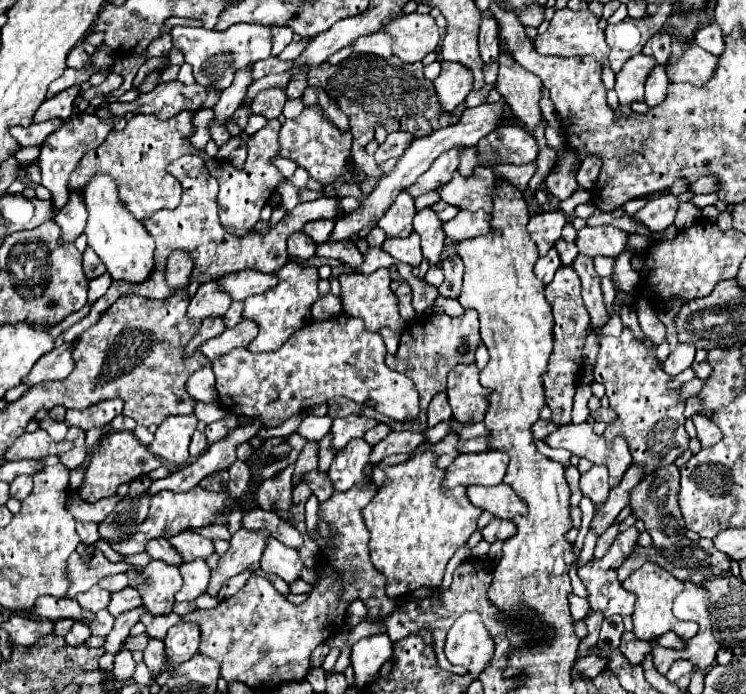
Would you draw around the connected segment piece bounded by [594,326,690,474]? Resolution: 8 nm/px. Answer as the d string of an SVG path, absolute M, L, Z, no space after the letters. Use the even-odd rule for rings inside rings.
M628 326L618 338L604 338L594 364L594 380L606 386L606 396L616 412L616 420L606 426L604 438L610 442L618 434L624 436L634 462L642 464L646 474L658 466L672 464L688 448L690 438L684 430L686 418L680 388L670 388L674 376L662 370L662 362L656 358L656 344L650 338L638 340Z

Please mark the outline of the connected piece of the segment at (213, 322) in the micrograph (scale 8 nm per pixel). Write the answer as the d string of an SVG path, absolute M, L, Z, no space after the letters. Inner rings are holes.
M208 318L208 320L204 320L202 326L200 326L200 330L198 330L198 334L188 342L188 346L186 346L186 354L194 352L200 344L204 344L206 340L210 340L210 338L222 334L224 330L226 330L224 318Z

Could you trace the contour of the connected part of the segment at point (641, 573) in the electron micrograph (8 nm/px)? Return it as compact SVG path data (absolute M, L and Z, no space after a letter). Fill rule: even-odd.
M646 562L638 570L634 570L622 582L622 586L624 586L624 590L636 594L636 614L632 614L632 620L634 620L634 634L640 640L650 640L650 638L662 636L666 632L676 632L684 640L690 640L692 636L696 636L696 632L698 632L696 622L682 622L682 620L674 618L674 614L672 614L672 602L682 592L684 584L678 578L674 578L668 570L660 568L654 562Z

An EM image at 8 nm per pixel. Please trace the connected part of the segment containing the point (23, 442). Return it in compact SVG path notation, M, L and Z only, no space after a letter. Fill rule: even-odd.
M36 430L36 432L24 432L4 454L4 460L38 460L48 454L62 454L72 444L68 440L52 442L48 432Z

